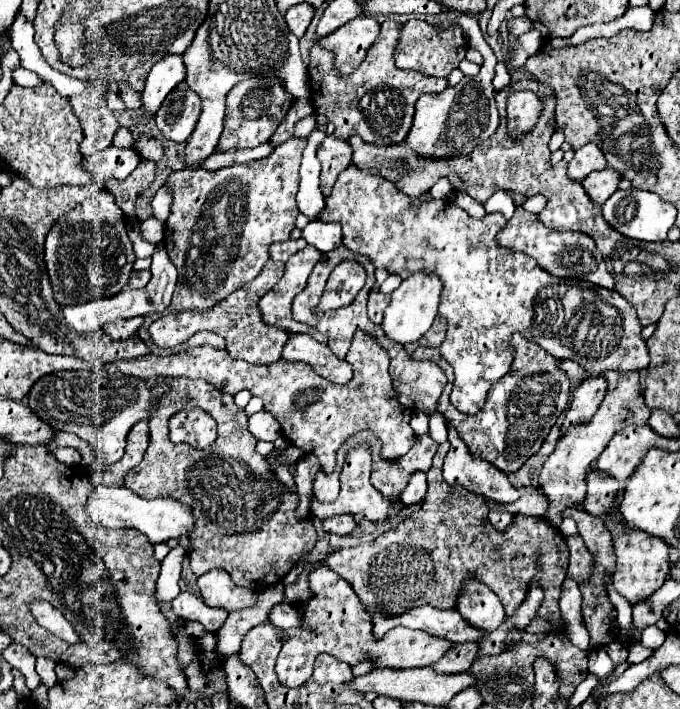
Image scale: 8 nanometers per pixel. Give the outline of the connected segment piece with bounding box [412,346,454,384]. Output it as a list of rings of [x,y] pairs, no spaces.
[[[420,346],[420,348],[416,348],[416,352],[412,354],[412,358],[414,360],[432,360],[432,362],[436,362],[438,366],[442,366],[444,370],[446,370],[446,376],[448,376],[448,382],[452,384],[452,380],[454,380],[454,370],[452,370],[452,366],[442,358],[442,354],[436,350],[436,348],[428,348],[428,346]]]

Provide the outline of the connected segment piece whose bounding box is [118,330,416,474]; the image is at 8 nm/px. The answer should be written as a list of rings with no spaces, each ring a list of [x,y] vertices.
[[[356,330],[352,346],[346,354],[346,362],[352,364],[354,376],[344,386],[318,378],[318,374],[314,374],[314,370],[304,362],[278,360],[264,366],[248,364],[242,360],[232,360],[228,358],[226,350],[216,350],[210,346],[188,348],[170,356],[146,354],[140,358],[120,360],[118,370],[134,378],[202,378],[208,384],[216,386],[220,392],[232,396],[240,390],[250,390],[252,396],[264,400],[264,410],[272,412],[282,424],[282,434],[290,440],[298,434],[298,440],[294,438],[292,444],[304,450],[304,454],[314,454],[320,460],[322,470],[326,474],[332,474],[336,468],[336,452],[356,432],[374,432],[382,440],[380,454],[384,460],[402,458],[416,442],[416,432],[408,424],[412,410],[400,406],[392,390],[392,378],[388,374],[388,350],[384,350],[374,336],[366,334],[364,330]]]

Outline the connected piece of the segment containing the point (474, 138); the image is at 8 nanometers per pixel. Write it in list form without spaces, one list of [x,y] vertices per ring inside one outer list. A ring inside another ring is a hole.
[[[458,14],[450,20],[438,22],[438,26],[448,26],[452,22],[460,24],[468,44],[484,56],[484,64],[476,76],[464,76],[462,82],[458,82],[456,86],[452,86],[440,94],[422,94],[418,98],[412,128],[402,144],[406,148],[414,150],[422,158],[448,160],[448,158],[456,158],[456,156],[466,156],[480,142],[484,142],[490,134],[494,134],[494,130],[498,128],[498,110],[496,110],[496,100],[494,100],[496,92],[492,88],[496,56],[492,54],[490,46],[486,44],[480,24],[472,16]]]

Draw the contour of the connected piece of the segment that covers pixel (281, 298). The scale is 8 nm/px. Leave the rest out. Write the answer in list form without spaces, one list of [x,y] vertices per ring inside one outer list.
[[[310,244],[302,248],[300,252],[296,252],[294,256],[290,256],[286,262],[284,276],[268,294],[264,294],[264,298],[260,298],[258,306],[260,306],[260,314],[264,322],[268,322],[270,326],[278,326],[286,332],[304,332],[304,334],[310,334],[314,340],[320,340],[326,344],[328,342],[326,336],[320,336],[314,328],[308,328],[306,324],[294,322],[292,310],[290,310],[292,298],[300,292],[300,288],[304,288],[312,272],[312,266],[316,266],[320,256],[322,256],[320,250],[316,250]]]

